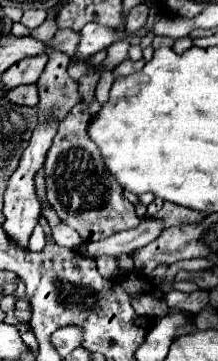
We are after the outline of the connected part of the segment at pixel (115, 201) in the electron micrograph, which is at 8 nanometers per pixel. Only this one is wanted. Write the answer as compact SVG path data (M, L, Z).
M85 101L77 103L69 111L67 119L59 123L45 161L47 201L57 211L59 219L81 235L83 243L99 241L125 229L135 229L141 221L135 215L133 205L123 197L123 187L115 181L115 177L111 177L111 173L107 173L97 145L87 137L89 121L89 105Z

